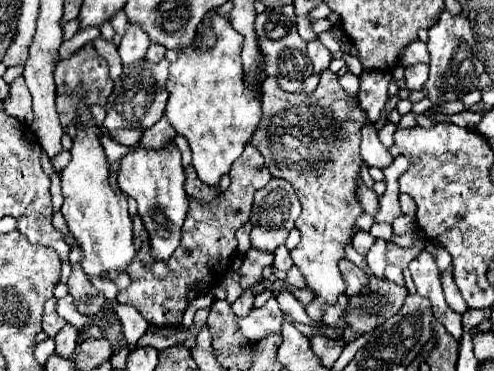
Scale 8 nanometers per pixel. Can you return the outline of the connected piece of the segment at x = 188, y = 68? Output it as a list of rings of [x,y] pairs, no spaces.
[[[212,16],[210,28],[216,34],[216,44],[200,50],[202,28],[196,32],[188,48],[178,52],[178,60],[170,64],[166,88],[170,92],[166,116],[178,134],[186,136],[192,148],[192,166],[198,178],[206,184],[218,184],[222,174],[228,174],[232,162],[244,152],[260,118],[262,92],[258,86],[248,86],[240,58],[242,36],[224,16]]]

